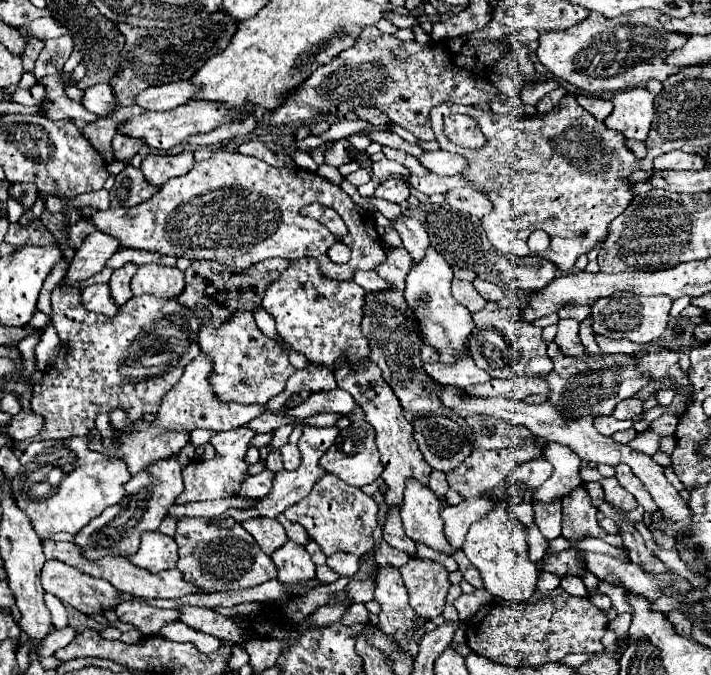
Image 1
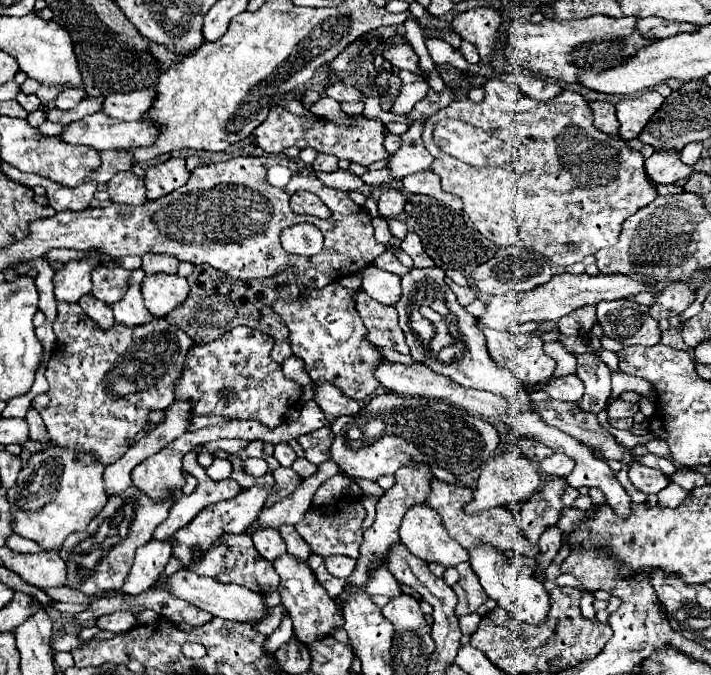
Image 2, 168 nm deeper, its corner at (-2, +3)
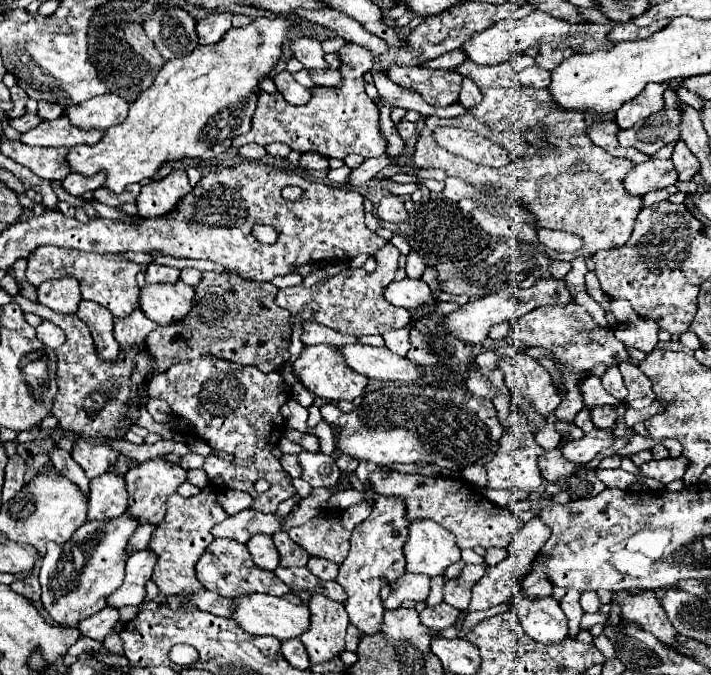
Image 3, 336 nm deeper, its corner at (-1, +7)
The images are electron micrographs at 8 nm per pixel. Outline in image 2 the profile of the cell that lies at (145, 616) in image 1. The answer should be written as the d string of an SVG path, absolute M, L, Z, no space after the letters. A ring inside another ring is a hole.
M117 611L97 619L97 627L113 633L127 633L135 627L135 615L131 611Z

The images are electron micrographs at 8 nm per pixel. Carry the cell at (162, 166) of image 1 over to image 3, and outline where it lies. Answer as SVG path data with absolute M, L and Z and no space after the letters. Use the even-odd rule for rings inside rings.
M172 171L168 177L160 179L160 181L152 181L150 185L142 187L136 205L138 205L138 217L142 219L160 219L166 213L170 213L170 209L174 209L174 205L178 205L178 201L190 193L190 185L188 185L188 177L186 171Z

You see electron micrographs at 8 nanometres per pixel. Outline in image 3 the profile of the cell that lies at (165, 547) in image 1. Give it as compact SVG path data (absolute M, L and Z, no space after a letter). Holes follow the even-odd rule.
M146 549L132 553L126 561L124 583L114 593L110 593L110 597L106 597L108 605L114 609L122 609L126 605L140 605L146 597L146 581L152 577L154 561L154 553Z

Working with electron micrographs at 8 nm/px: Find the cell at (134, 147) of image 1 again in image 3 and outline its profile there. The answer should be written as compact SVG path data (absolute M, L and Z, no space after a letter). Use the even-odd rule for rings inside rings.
M70 173L70 175L62 181L62 189L64 189L66 193L74 195L74 197L80 197L80 195L84 195L86 191L94 191L94 189L102 187L102 181L104 181L102 177L104 177L104 173L102 173L102 175L94 175L94 177L82 177L82 175L78 175L78 173Z

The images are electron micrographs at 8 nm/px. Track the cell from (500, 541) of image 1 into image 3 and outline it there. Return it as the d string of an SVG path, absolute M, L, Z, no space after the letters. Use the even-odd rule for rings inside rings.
M518 587L510 603L518 607L522 627L530 639L546 645L556 645L568 637L568 619L556 599L544 597L538 601L528 601Z

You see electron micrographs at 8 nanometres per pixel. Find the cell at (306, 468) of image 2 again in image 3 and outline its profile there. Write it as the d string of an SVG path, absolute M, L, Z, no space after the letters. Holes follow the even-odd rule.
M302 451L298 455L300 465L304 469L302 479L306 483L310 483L312 487L326 487L332 493L338 493L338 485L340 485L340 469L336 465L336 461L330 455L324 453L308 453Z

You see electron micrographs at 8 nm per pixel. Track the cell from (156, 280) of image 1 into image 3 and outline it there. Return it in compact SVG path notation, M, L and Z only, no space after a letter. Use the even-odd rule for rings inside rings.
M178 281L174 285L146 285L142 287L140 309L148 319L156 325L172 325L182 321L190 309L194 299L194 287Z

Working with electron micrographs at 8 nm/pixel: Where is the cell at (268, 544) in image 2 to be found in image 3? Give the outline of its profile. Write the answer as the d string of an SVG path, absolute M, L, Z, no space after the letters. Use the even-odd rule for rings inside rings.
M254 535L248 543L246 543L250 555L252 555L252 561L254 565L258 565L260 569L268 569L268 571L274 571L280 563L280 557L278 557L278 551L272 543L272 537L270 535Z

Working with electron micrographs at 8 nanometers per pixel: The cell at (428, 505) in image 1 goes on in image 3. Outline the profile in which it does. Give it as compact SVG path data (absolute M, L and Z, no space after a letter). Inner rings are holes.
M434 521L410 523L410 535L404 545L406 571L428 577L442 575L448 565L460 559L454 535Z

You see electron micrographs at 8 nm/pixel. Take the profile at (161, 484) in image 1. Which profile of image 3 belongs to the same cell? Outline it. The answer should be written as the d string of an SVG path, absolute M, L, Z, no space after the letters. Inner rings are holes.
M124 513L118 519L84 523L64 545L46 545L46 557L38 573L42 605L58 625L76 627L82 619L106 607L106 597L122 585L124 563L128 559L126 543L136 529L138 521L130 513Z

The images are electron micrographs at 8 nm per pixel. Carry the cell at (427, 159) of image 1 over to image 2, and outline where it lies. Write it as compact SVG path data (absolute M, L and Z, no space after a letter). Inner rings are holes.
M415 123L409 127L405 135L401 135L403 143L399 151L389 159L389 165L387 165L395 179L403 179L405 175L425 171L431 167L433 157L431 153L427 153L421 141L421 133L423 133L423 123Z

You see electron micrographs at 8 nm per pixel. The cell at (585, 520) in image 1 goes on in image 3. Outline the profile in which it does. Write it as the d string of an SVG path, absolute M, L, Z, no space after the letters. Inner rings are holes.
M626 591L614 593L614 599L622 603L620 617L626 623L638 623L642 629L652 633L656 639L660 639L664 645L672 645L674 641L674 629L662 613L662 607L654 595L654 591L644 591L638 595L630 595Z

